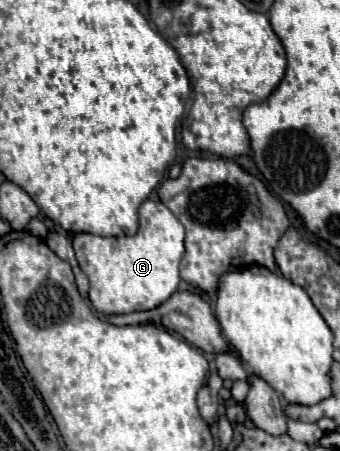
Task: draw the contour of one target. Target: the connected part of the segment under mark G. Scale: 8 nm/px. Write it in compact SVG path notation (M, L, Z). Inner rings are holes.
M157 200L139 206L139 228L133 236L103 238L77 234L73 248L77 262L91 280L91 304L101 314L129 314L157 308L179 288L179 262L183 256L183 224ZM89 266L89 272L87 272Z

